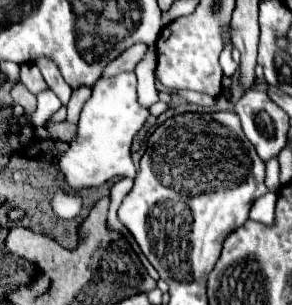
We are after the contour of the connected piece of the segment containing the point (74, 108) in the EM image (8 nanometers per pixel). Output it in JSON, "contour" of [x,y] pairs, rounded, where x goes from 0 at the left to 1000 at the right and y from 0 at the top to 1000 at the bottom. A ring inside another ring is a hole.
{"contour":[[[274,285],[250,295],[240,328],[229,341],[229,397],[240,397],[240,403],[267,403],[281,354],[308,315],[312,289]]]}

